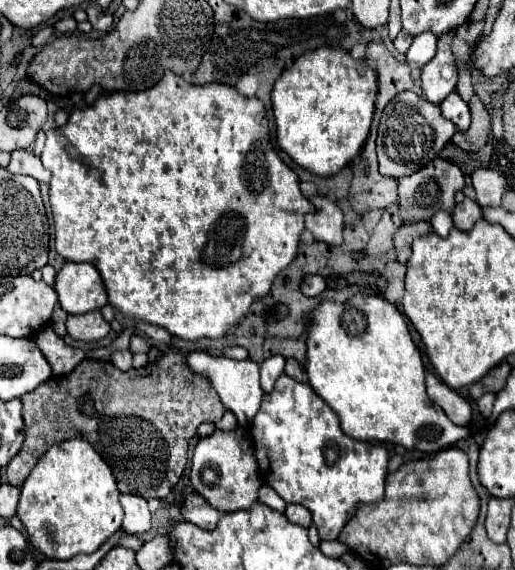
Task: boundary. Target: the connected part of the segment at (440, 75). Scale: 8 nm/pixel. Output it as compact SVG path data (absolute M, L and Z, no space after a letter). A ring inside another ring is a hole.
M455 29L443 33L439 37L435 57L421 69L423 93L435 105L445 101L445 97L455 89L455 83L457 83L457 67L451 55L453 37L455 37Z

